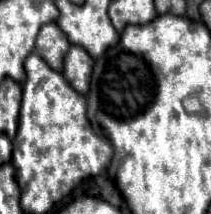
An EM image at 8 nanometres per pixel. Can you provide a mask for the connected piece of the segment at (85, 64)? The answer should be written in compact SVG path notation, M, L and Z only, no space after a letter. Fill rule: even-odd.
M71 45L69 53L65 57L65 69L63 69L63 75L65 75L67 83L75 91L85 95L87 89L89 89L91 71L93 71L93 59L87 55L87 51L77 47L77 45Z

